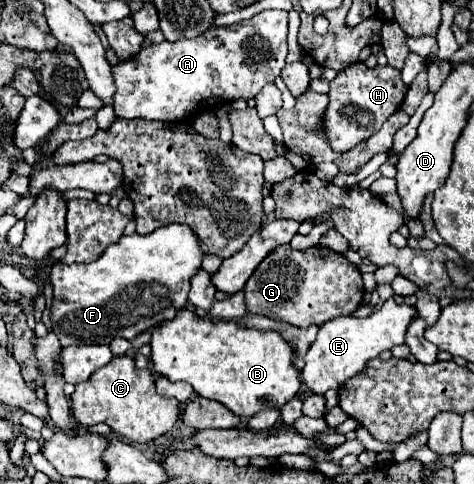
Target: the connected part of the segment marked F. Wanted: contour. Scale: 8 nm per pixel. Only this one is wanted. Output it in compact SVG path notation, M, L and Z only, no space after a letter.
M168 224L146 236L122 236L116 244L108 246L108 250L104 250L98 260L90 264L64 266L62 262L56 262L50 268L50 282L54 288L54 300L50 306L52 332L58 336L62 348L84 344L108 346L116 336L132 340L148 328L156 326L158 322L174 318L176 312L186 306L190 278L200 270L202 258L204 252L200 250L194 232L184 224Z

